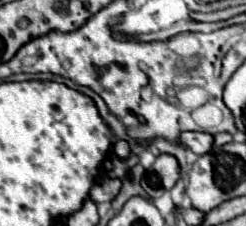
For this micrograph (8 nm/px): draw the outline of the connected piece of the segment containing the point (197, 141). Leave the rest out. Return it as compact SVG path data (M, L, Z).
M187 131L187 133L181 133L181 141L185 147L189 147L197 155L203 155L203 153L207 153L207 149L213 147L213 135L209 135L209 133Z

